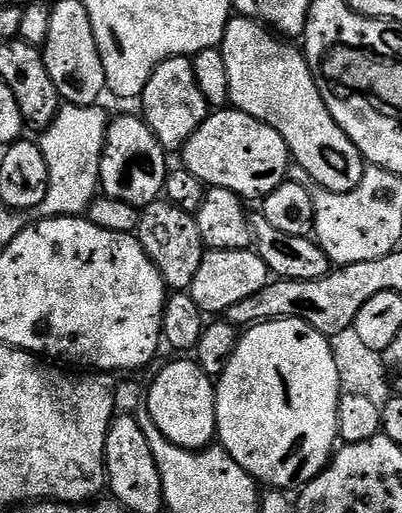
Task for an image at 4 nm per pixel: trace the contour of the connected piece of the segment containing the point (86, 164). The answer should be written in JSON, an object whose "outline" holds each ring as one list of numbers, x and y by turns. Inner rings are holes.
{"outline":[[64,104,57,119,42,130,37,144,43,148,45,163,49,167,49,191,37,206,40,218,77,217,86,214,99,189,101,155,107,142,109,113,98,104,75,106]]}

